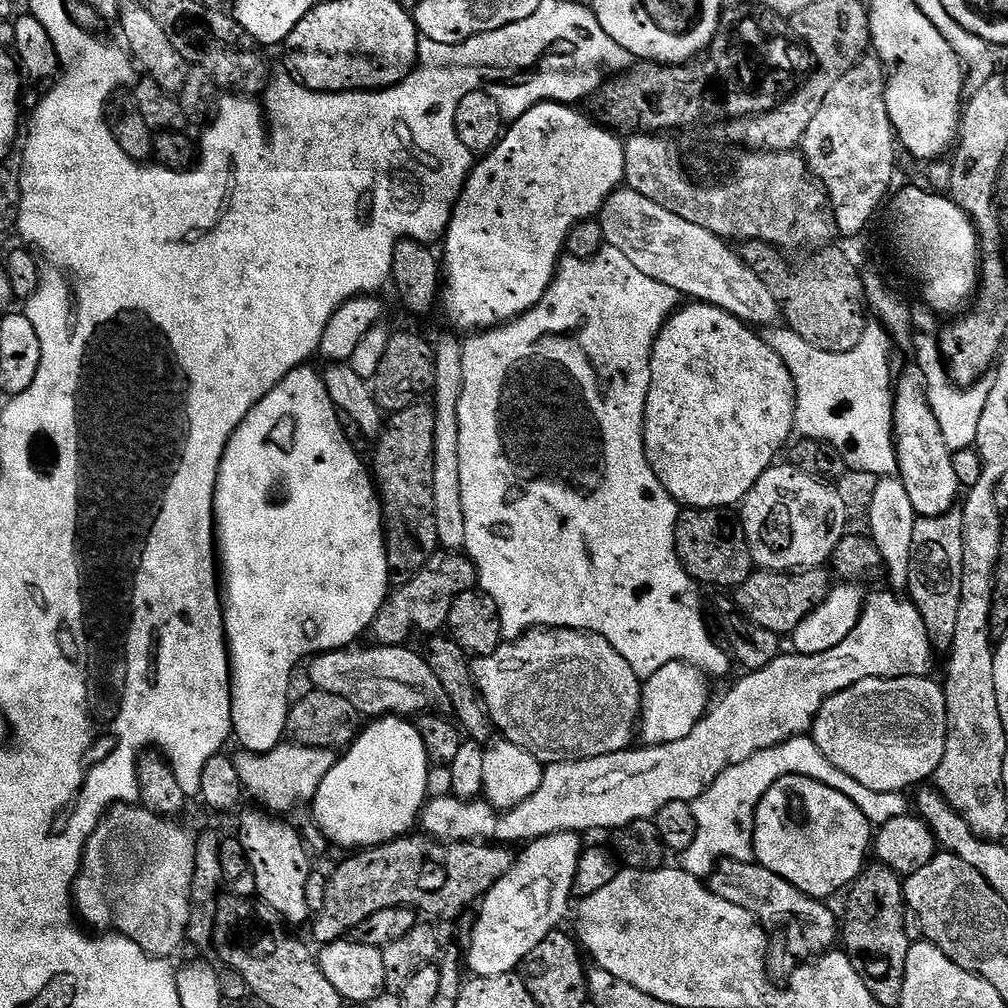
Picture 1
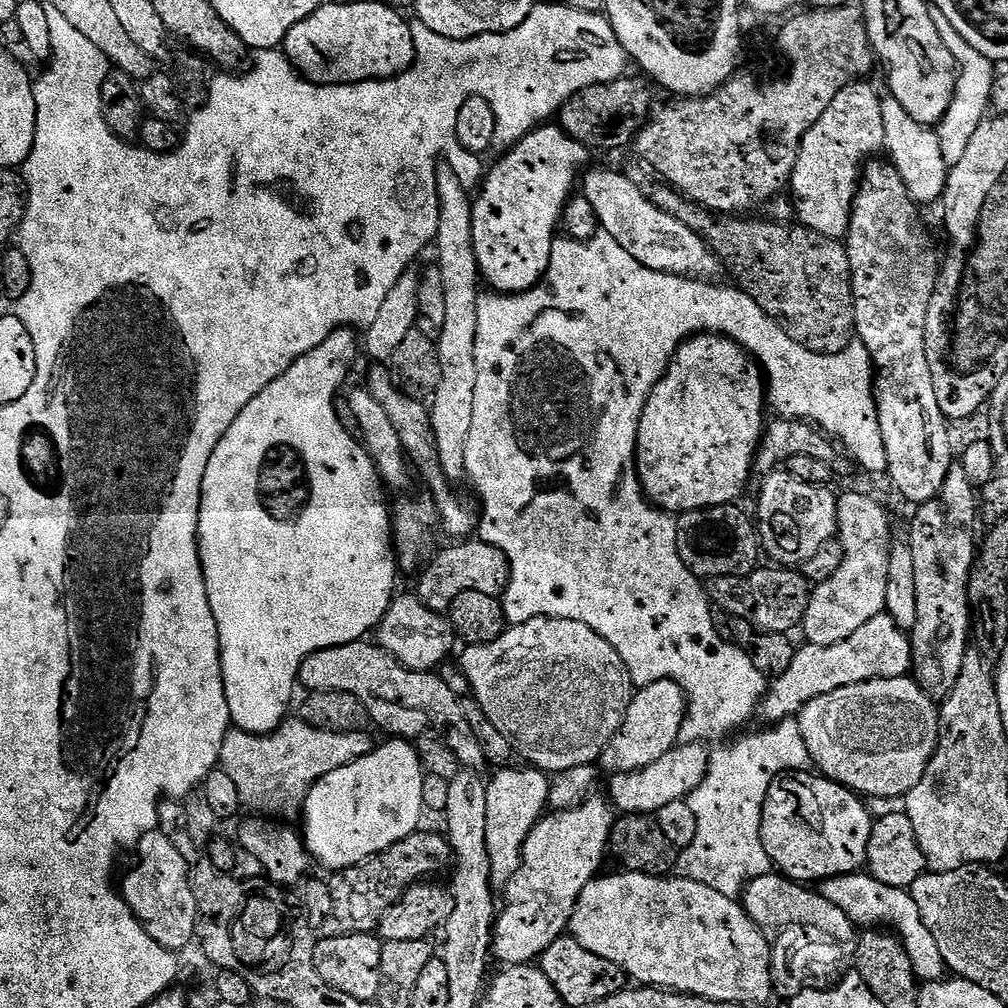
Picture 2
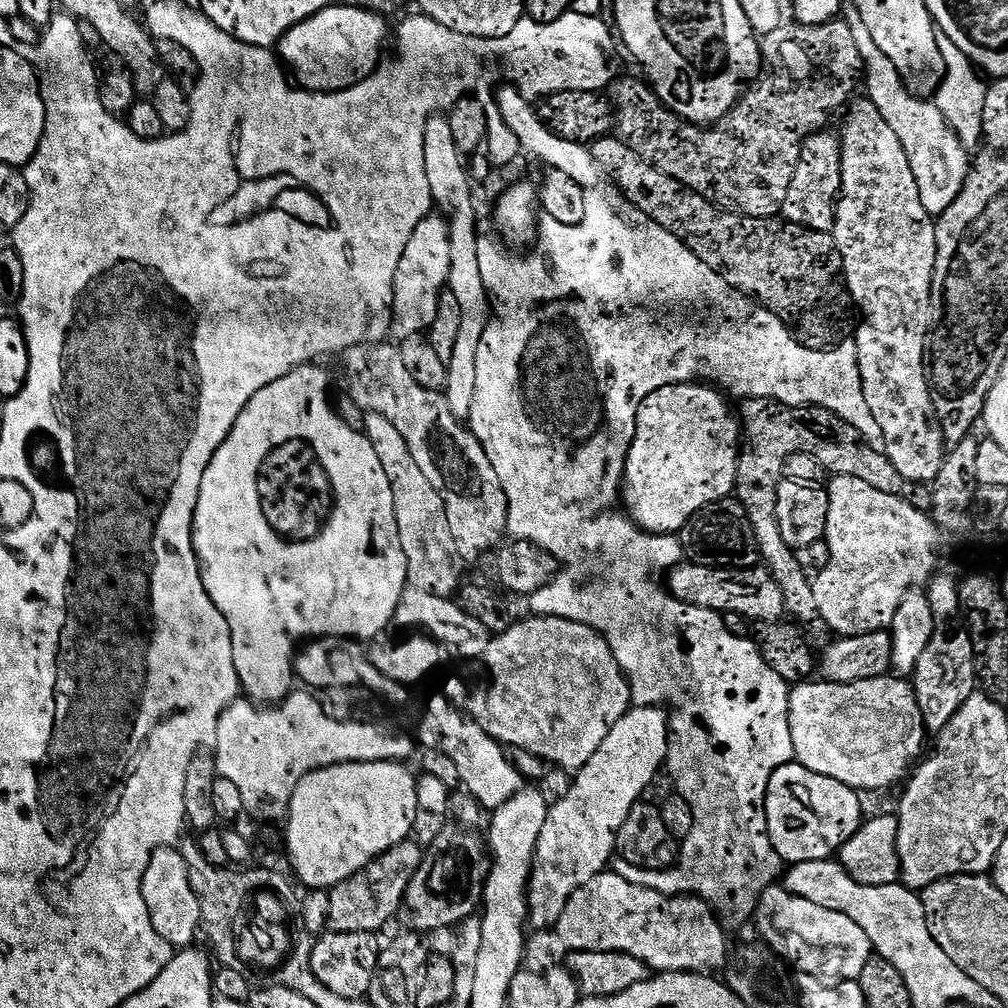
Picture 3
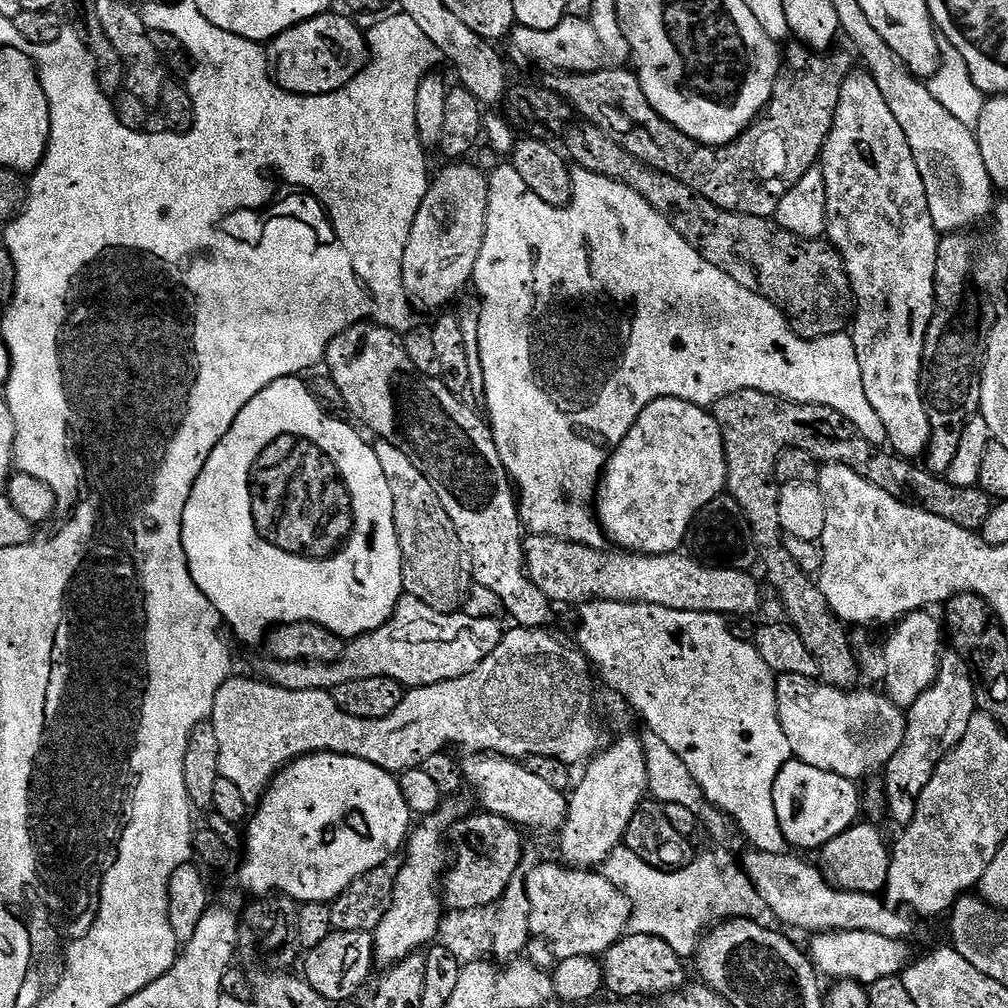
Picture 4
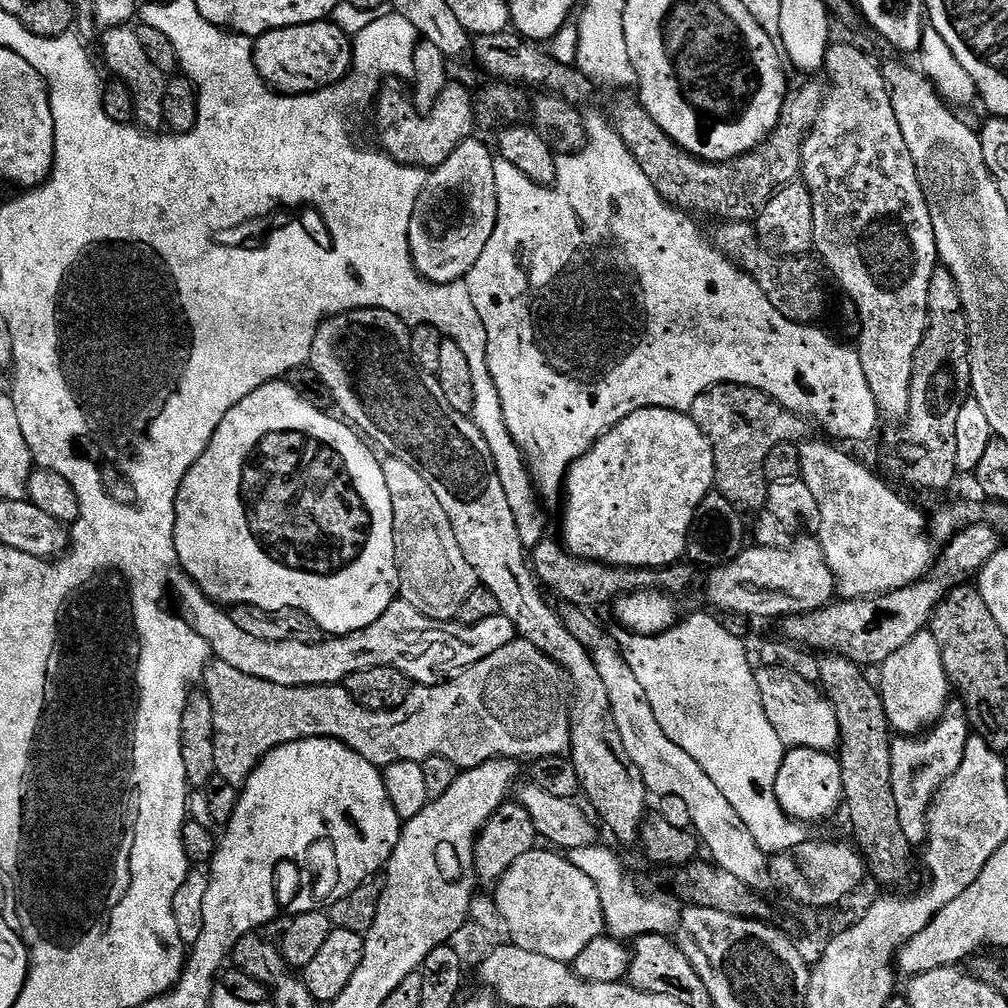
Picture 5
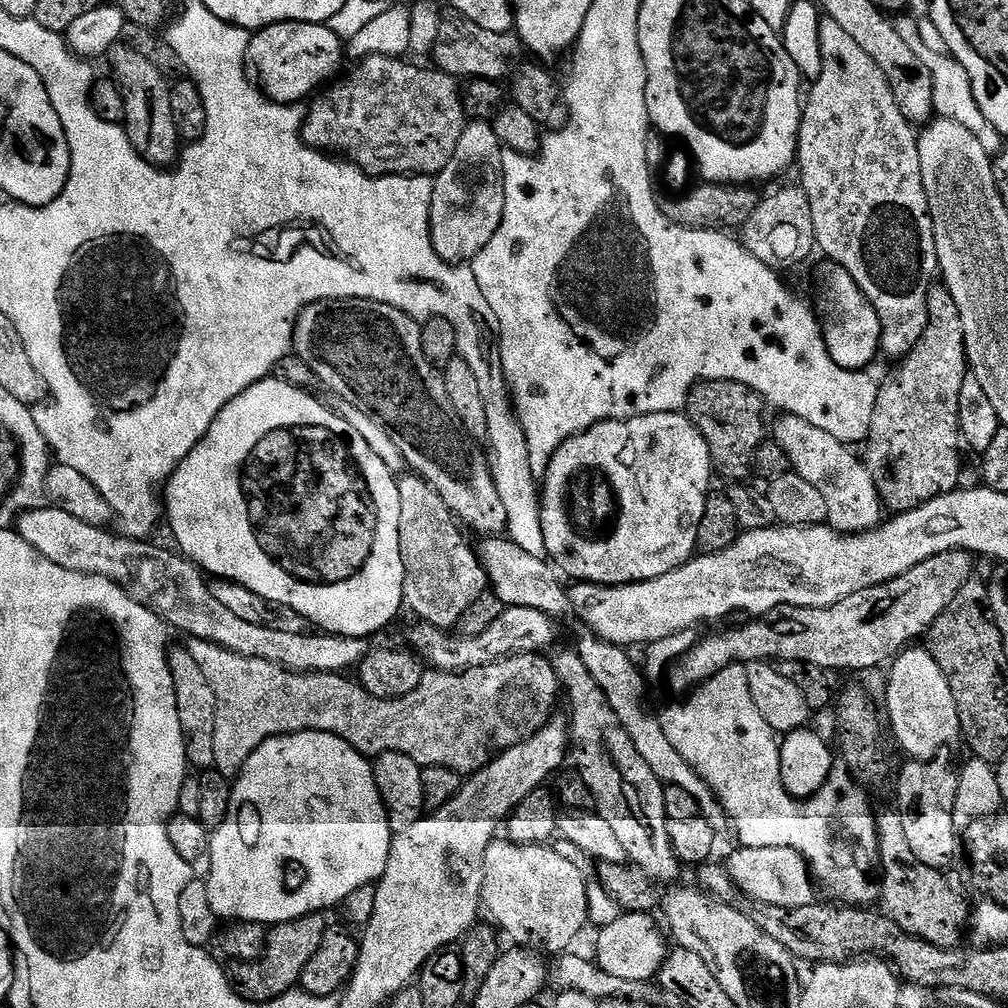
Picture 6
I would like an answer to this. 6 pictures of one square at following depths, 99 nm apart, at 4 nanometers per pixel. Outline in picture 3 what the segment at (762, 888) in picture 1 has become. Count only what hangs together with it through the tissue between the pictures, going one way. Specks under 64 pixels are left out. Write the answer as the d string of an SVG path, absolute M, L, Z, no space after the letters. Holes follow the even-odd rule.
M783 886L767 888L760 895L754 924L765 940L763 943L786 962L800 960L814 951L814 960L818 963L814 970L822 987L828 990L843 982L859 981L866 962L874 959L870 938L866 938L866 930L858 922L846 918L846 914L838 914L838 910L825 910L806 898L793 896Z

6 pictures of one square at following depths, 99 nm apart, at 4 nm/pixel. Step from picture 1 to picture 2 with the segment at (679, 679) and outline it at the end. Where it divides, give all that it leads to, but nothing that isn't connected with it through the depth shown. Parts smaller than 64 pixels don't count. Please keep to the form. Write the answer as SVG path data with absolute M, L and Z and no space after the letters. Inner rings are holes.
M659 680L653 684L643 685L633 695L630 706L626 710L626 718L614 734L614 738L604 747L599 763L604 764L608 774L615 774L633 772L658 762L662 754L666 754L681 743L680 731L687 715L688 698L680 689L680 685L673 680Z

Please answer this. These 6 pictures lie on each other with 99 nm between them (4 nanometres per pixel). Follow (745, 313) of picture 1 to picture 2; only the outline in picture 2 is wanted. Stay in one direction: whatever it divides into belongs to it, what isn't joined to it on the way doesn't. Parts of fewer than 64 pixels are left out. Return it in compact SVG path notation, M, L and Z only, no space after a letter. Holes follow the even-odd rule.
M604 168L586 172L582 176L582 195L590 202L590 206L594 206L597 225L606 234L610 234L610 238L614 238L614 242L618 242L622 250L633 251L632 236L636 236L640 244L648 244L660 236L658 264L663 271L689 278L712 278L715 277L712 275L716 271L718 273L721 271L722 265L716 255L708 249L708 243L697 232L690 230L690 226L678 222L678 218L658 210L654 202L644 197L644 191L640 185L632 181L631 175L607 172Z

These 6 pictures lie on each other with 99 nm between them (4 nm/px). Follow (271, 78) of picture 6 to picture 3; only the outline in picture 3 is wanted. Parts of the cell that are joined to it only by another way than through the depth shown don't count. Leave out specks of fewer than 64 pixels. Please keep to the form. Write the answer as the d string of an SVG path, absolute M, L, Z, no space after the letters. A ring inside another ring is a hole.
M329 6L321 12L316 12L310 18L298 22L282 37L278 45L278 56L290 69L291 75L296 75L295 83L310 92L341 92L358 82L362 82L371 72L375 72L382 63L384 39L389 39L390 28L384 25L383 15L368 12L364 8L346 8Z

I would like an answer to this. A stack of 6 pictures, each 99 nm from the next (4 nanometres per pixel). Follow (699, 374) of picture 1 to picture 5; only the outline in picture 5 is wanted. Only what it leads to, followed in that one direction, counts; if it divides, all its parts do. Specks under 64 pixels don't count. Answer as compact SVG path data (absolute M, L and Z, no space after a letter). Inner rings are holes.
M643 408L630 414L622 422L618 422L618 426L609 430L585 456L578 458L572 464L566 481L566 499L562 504L562 509L564 508L562 543L572 555L580 560L596 560L600 564L610 564L614 568L669 568L671 564L681 563L685 559L688 550L688 531L692 528L694 514L702 498L706 498L708 493L713 491L715 482L714 450L706 434L702 434L702 430L693 422L691 415L686 412L675 412L669 408Z

